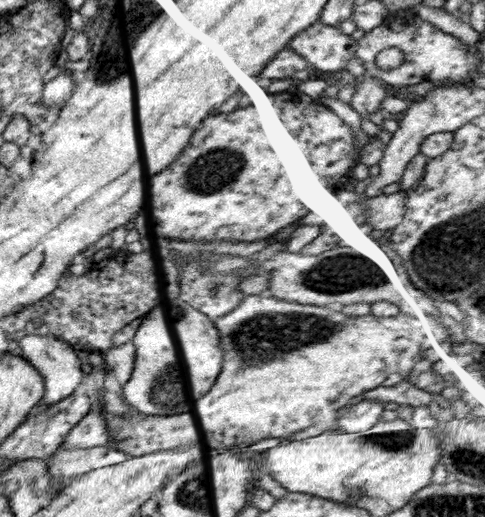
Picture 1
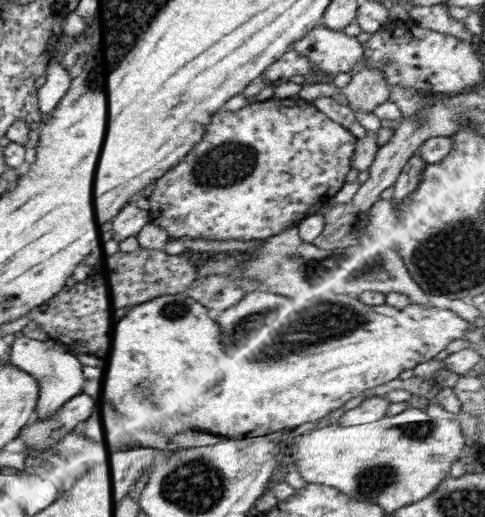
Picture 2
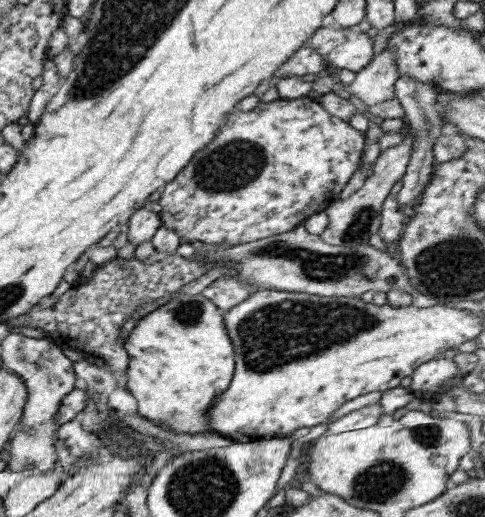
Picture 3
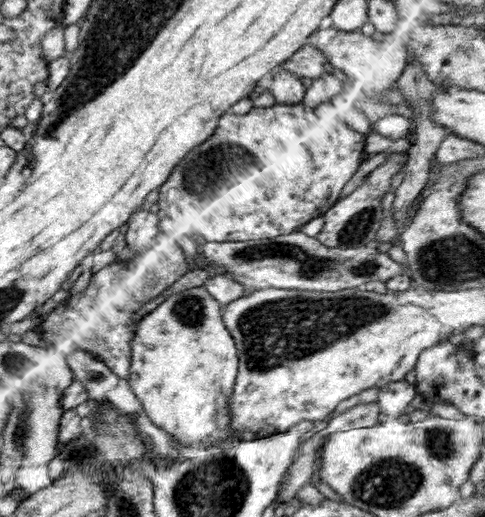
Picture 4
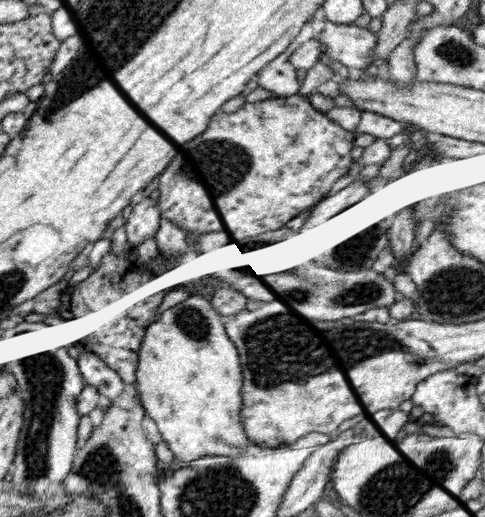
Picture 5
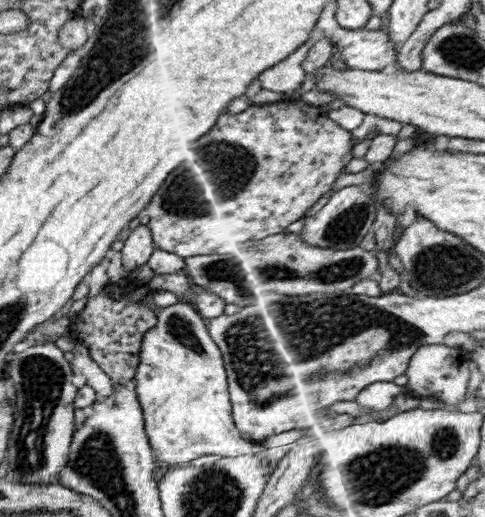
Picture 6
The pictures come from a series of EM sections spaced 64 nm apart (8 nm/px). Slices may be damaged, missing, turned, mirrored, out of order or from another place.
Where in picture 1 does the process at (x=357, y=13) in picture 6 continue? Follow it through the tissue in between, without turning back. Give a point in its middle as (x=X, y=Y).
(x=338, y=9)

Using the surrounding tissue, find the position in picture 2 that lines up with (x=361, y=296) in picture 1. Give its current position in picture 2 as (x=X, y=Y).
(x=374, y=289)

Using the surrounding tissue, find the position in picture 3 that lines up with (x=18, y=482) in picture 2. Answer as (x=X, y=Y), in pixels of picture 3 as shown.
(x=12, y=478)

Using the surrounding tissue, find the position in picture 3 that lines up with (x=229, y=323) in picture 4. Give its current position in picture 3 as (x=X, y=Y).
(x=226, y=329)

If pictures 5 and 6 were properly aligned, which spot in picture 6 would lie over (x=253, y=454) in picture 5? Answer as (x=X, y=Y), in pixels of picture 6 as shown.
(x=240, y=451)

